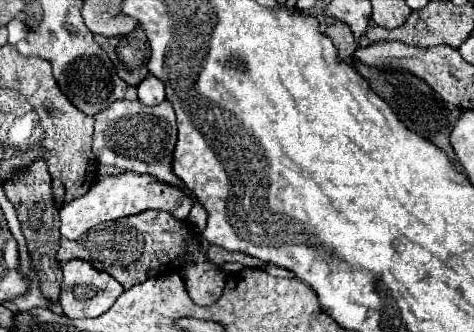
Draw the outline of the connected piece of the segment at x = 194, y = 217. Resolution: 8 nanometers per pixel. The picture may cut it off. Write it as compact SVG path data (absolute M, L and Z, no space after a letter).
M193 198L193 200L195 200L195 206L189 214L189 222L191 222L191 226L195 226L197 232L203 232L205 224L207 224L207 214L205 214L205 208L201 208L201 204L197 202L197 198Z

